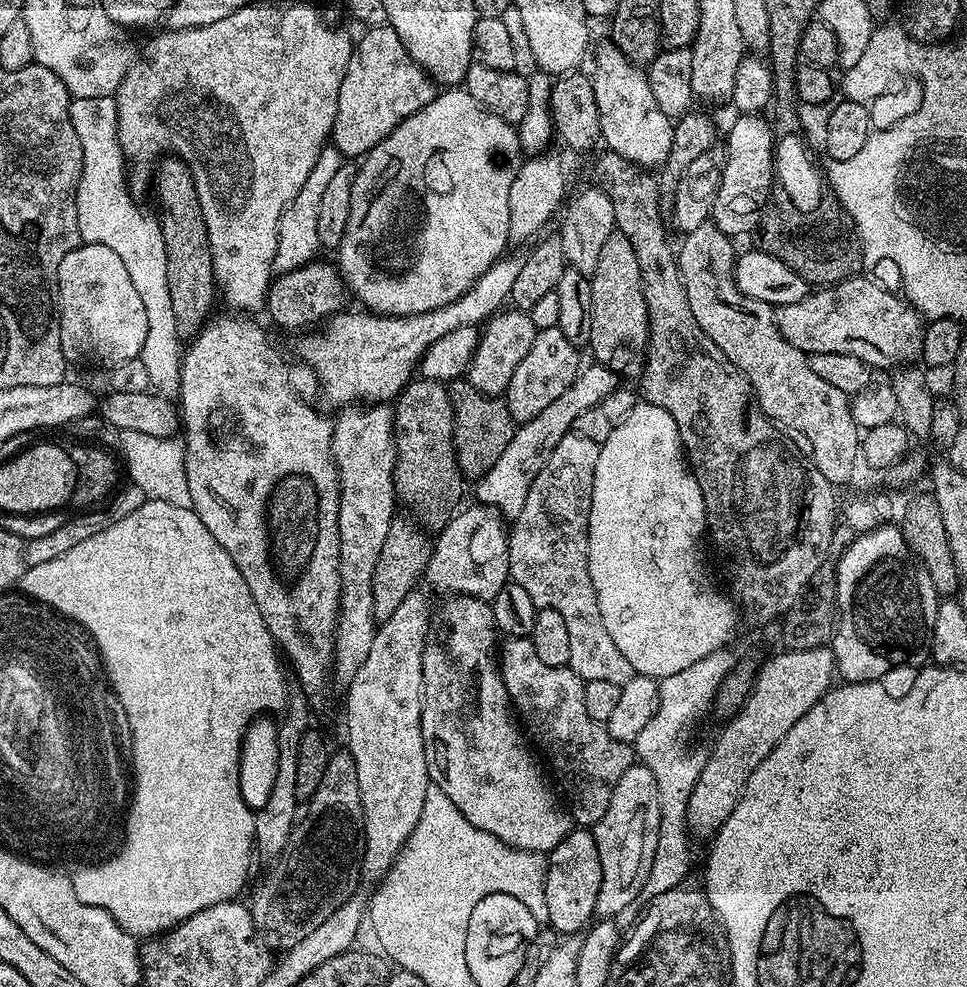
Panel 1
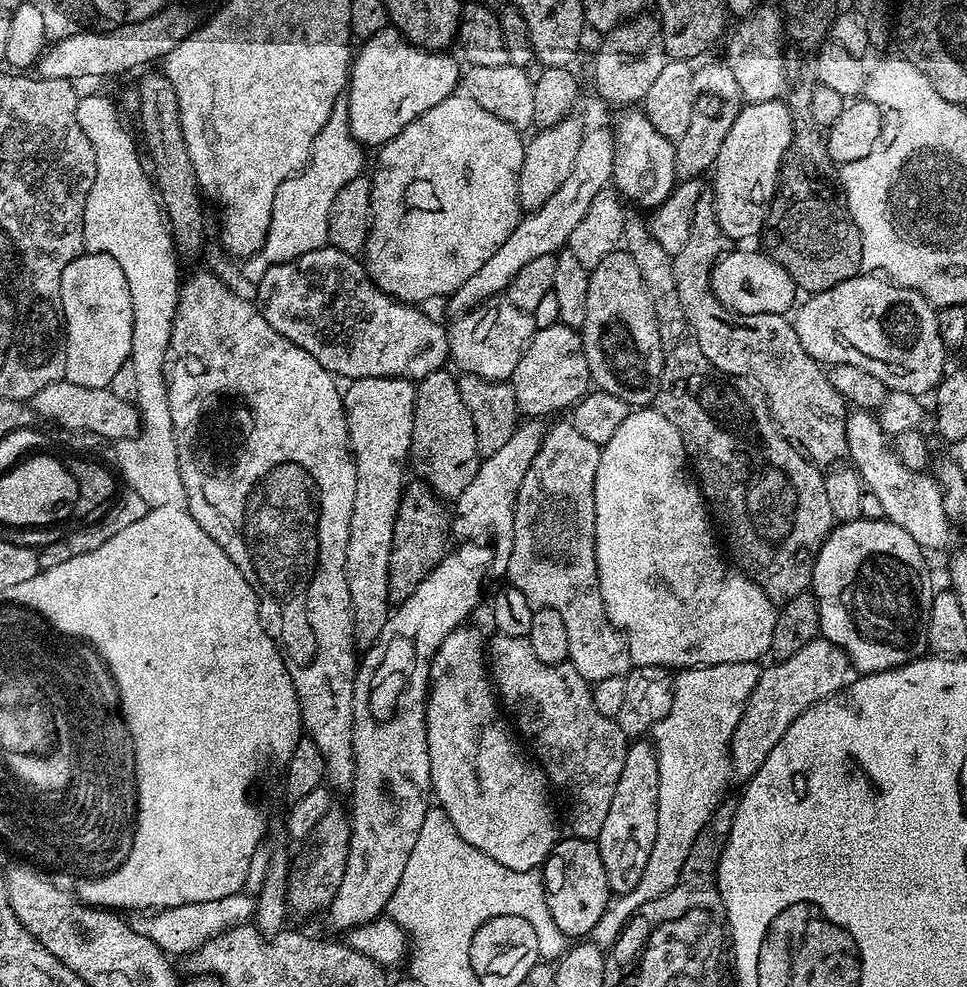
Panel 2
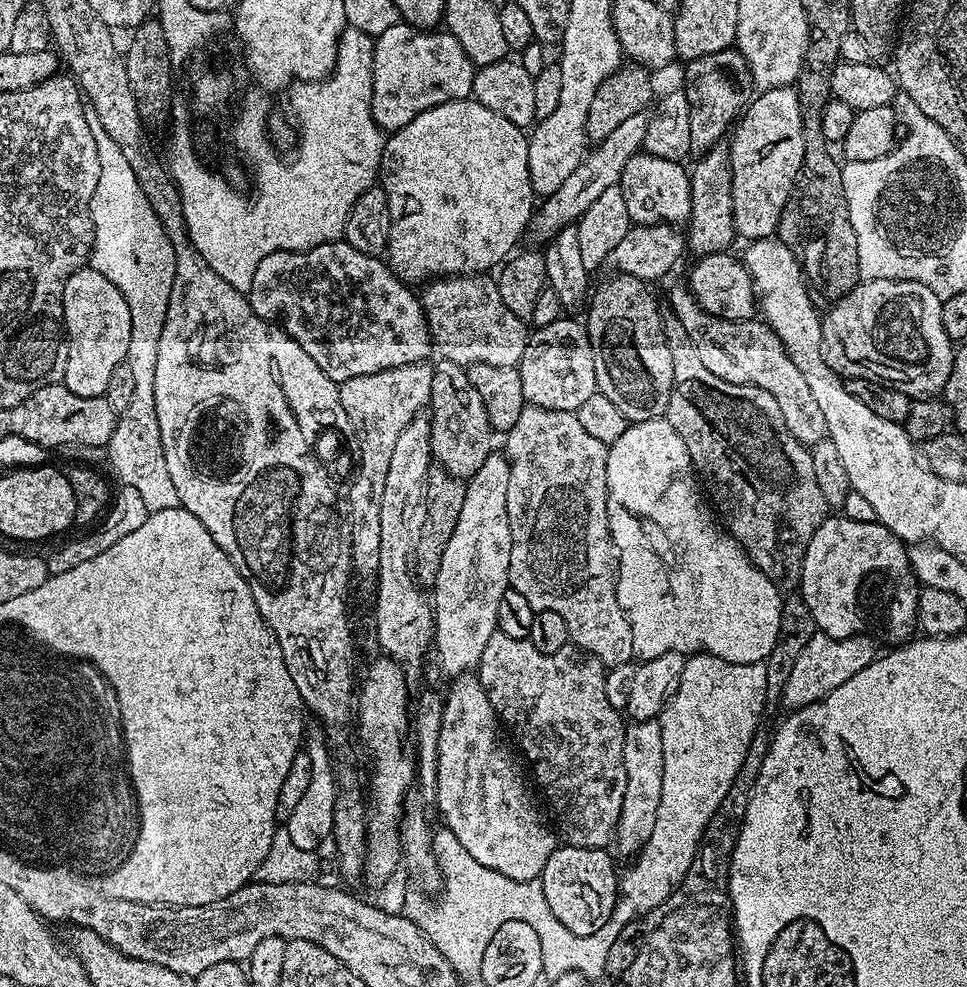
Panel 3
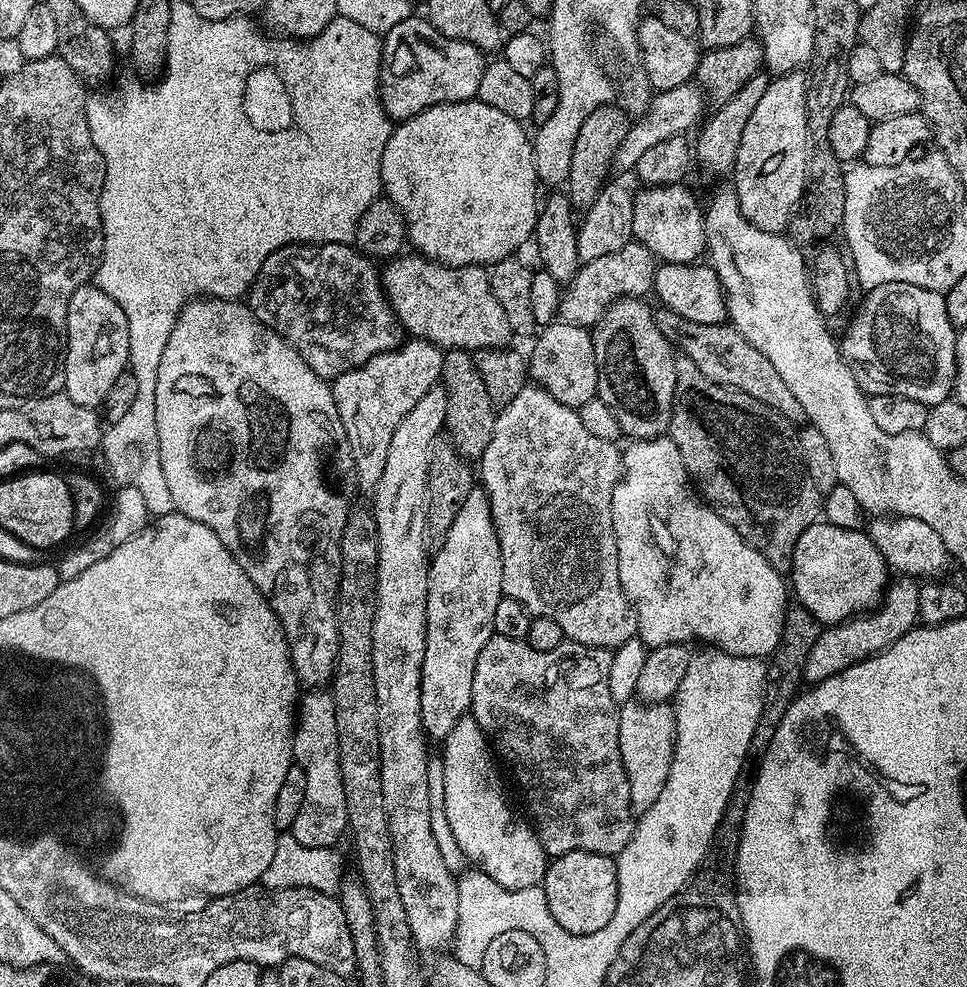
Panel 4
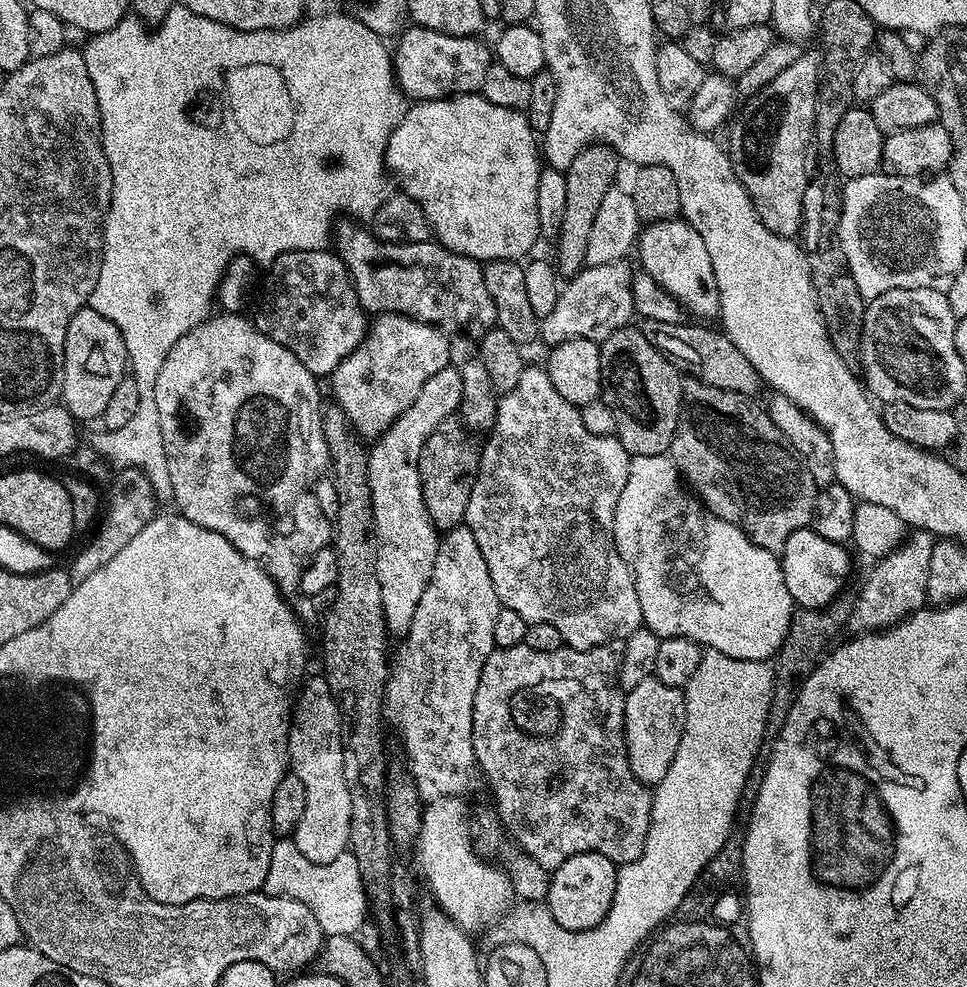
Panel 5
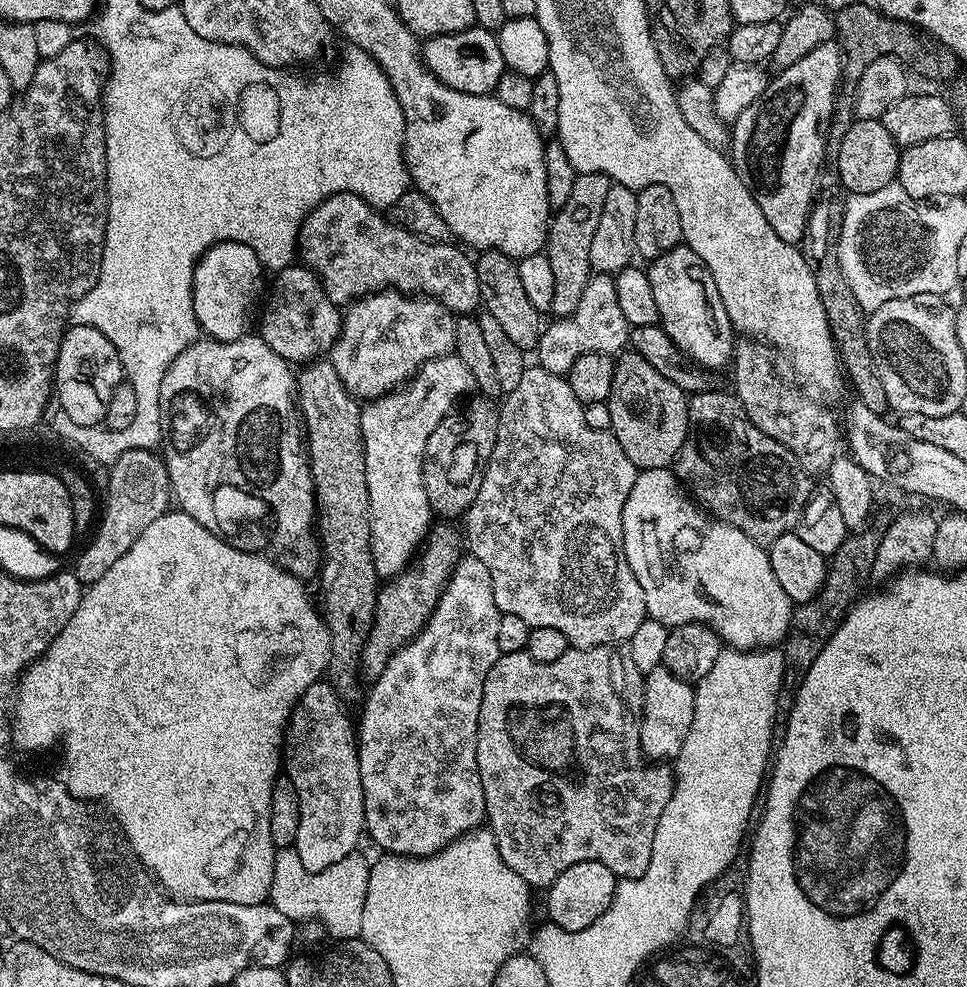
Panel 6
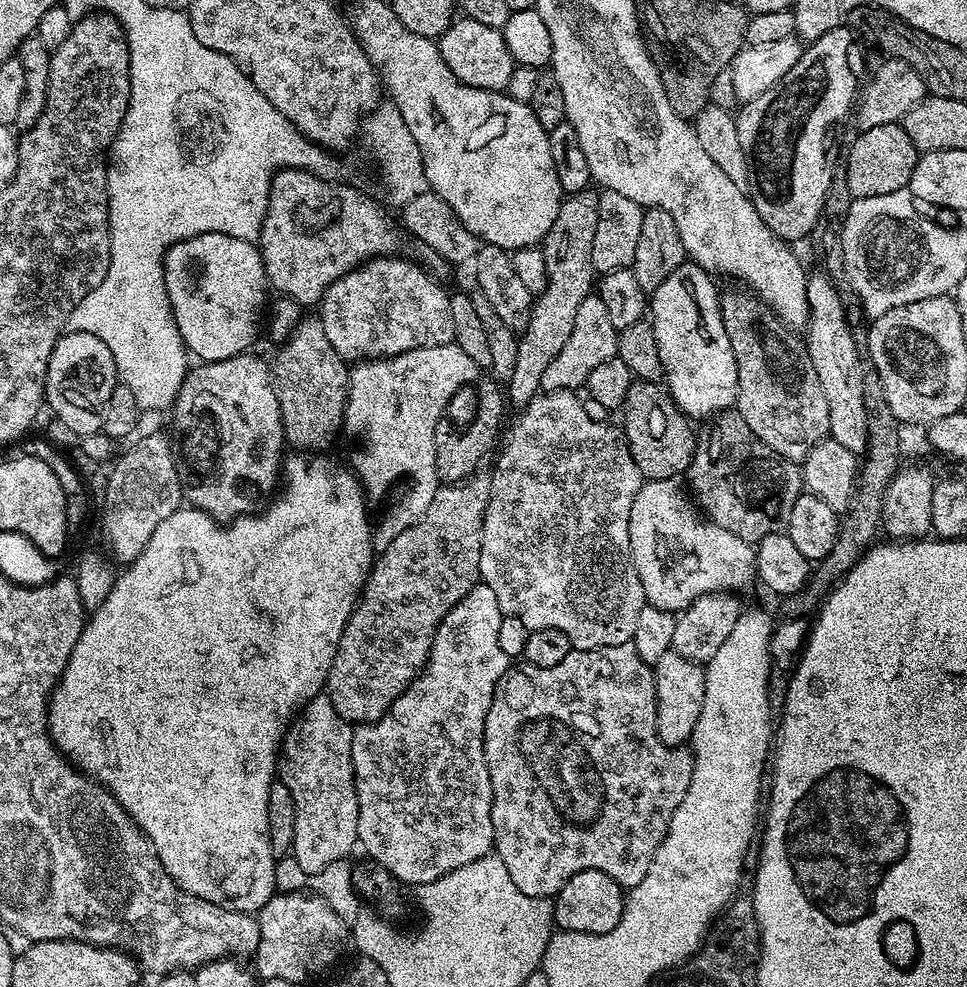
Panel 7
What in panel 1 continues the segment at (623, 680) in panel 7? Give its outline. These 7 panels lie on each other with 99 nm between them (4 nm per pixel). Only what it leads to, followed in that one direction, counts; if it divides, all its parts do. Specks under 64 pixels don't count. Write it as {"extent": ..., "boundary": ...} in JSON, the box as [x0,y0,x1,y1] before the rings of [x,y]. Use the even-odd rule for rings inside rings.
{"extent":[498,639,634,830],"boundary":[[[505,639],[498,648],[498,663],[500,677],[508,691],[508,699],[515,715],[522,721],[531,743],[535,745],[538,752],[538,747],[540,747],[539,755],[541,757],[544,755],[548,759],[553,774],[560,779],[560,784],[564,787],[565,794],[568,795],[566,804],[573,821],[581,828],[589,830],[595,828],[602,814],[606,814],[606,806],[610,806],[610,794],[618,778],[622,778],[622,774],[626,774],[626,770],[634,762],[633,745],[610,738],[607,727],[601,721],[590,718],[590,714],[586,711],[586,698],[584,697],[585,681],[581,680],[579,674],[569,667],[544,665],[538,659],[538,654],[534,654],[531,639]]]}

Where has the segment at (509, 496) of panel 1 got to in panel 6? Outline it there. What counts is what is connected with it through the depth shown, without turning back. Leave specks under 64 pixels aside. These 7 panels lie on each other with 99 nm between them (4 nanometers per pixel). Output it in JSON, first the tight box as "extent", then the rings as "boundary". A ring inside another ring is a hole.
{"extent":[356,554,502,856],"boundary":[[[471,554],[461,555],[451,568],[444,592],[436,602],[428,623],[420,629],[420,633],[412,637],[407,644],[402,645],[388,659],[388,664],[382,674],[371,681],[372,693],[363,701],[364,713],[358,716],[358,743],[356,757],[362,778],[362,794],[364,795],[364,830],[367,839],[372,839],[380,847],[379,851],[393,856],[435,856],[447,844],[457,837],[479,828],[485,823],[484,791],[479,777],[478,758],[476,757],[476,732],[478,730],[479,707],[482,705],[483,684],[486,682],[487,672],[502,653],[498,650],[498,622],[501,612],[494,602],[494,586],[490,582],[490,570],[485,564]]]}

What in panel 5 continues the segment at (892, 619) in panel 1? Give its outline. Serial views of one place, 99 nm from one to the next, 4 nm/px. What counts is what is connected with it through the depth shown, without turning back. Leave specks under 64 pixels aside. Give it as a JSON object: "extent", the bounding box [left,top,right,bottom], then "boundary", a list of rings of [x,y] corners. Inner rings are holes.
{"extent":[778,526,852,608],"boundary":[[[811,526],[794,530],[794,534],[786,538],[778,556],[782,574],[786,578],[786,590],[790,590],[793,605],[824,608],[841,595],[845,591],[844,583],[848,580],[848,571],[852,568],[848,550],[845,545],[830,542],[830,538],[822,538],[822,534],[818,534]]]}

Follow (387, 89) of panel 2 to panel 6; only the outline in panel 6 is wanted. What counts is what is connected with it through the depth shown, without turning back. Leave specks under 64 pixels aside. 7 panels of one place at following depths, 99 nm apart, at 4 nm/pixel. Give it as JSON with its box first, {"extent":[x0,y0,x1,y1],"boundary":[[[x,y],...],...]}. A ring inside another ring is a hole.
{"extent":[422,26,506,96],"boundary":[[[479,26],[445,36],[427,37],[422,44],[422,55],[425,68],[431,70],[443,84],[459,92],[475,96],[495,93],[498,78],[502,78],[506,70],[497,33]]]}

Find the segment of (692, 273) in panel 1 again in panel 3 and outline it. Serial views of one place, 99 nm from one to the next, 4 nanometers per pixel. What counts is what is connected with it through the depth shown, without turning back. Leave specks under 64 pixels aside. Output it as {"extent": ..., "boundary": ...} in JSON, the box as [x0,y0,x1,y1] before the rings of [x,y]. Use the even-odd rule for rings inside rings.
{"extent":[668,143,827,446],"boundary":[[[727,143],[715,144],[695,161],[696,165],[691,165],[688,174],[690,214],[686,221],[686,248],[696,258],[715,252],[728,252],[732,240],[737,239],[732,202],[732,163],[728,149]],[[684,282],[669,290],[668,300],[672,303],[671,315],[676,316],[686,334],[690,334],[690,342],[694,342],[694,350],[698,350],[698,359],[702,366],[706,366],[706,370],[710,370],[710,374],[718,374],[718,378],[726,382],[753,384],[766,390],[766,394],[772,395],[774,402],[778,402],[786,430],[800,444],[811,446],[827,437],[826,418],[822,418],[818,402],[814,402],[802,372],[794,366],[788,351],[784,349],[784,343],[770,325],[760,318],[723,320],[712,316],[701,308]]]}

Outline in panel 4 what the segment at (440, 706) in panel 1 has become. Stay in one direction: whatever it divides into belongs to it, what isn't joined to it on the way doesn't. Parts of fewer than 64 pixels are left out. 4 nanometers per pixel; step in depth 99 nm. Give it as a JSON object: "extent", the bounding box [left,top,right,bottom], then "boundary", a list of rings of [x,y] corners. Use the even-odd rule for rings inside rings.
{"extent":[442,714,550,890],"boundary":[[[469,714],[450,730],[447,739],[442,742],[442,759],[444,761],[444,781],[446,782],[446,822],[450,822],[450,834],[454,834],[454,842],[462,850],[465,861],[472,860],[479,871],[484,872],[498,886],[506,886],[510,890],[526,890],[543,885],[544,875],[550,863],[550,857],[544,851],[542,842],[537,836],[535,827],[527,819],[512,820],[512,804],[504,793],[504,780],[496,769],[497,757],[489,736],[483,732],[475,718]]]}

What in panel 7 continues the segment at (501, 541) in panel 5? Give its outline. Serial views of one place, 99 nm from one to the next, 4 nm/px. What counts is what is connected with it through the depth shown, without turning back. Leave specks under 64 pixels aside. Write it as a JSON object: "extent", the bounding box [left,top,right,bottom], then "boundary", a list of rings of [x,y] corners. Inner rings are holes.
{"extent":[480,391,646,652],"boundary":[[[575,391],[544,392],[533,396],[531,402],[521,411],[524,413],[513,422],[508,437],[507,432],[503,437],[495,457],[496,469],[491,469],[490,472],[492,485],[482,522],[480,543],[480,580],[483,587],[494,590],[494,598],[498,598],[498,606],[503,616],[519,618],[522,626],[530,630],[562,630],[562,634],[570,638],[573,649],[585,652],[631,641],[634,626],[638,626],[638,614],[642,614],[646,606],[642,582],[638,578],[638,570],[634,570],[634,558],[630,550],[630,506],[634,506],[634,498],[640,489],[642,477],[628,449],[628,441],[617,429],[615,432],[611,428],[611,423],[594,422],[594,418],[588,417],[584,400],[576,396],[579,395]]]}

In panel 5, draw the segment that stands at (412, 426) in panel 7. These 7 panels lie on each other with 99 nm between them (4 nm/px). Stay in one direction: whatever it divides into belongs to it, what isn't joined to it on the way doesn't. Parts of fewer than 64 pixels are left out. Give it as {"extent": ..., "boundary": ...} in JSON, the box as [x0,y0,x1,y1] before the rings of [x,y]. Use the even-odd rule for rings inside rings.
{"extent":[368,367,462,634],"boundary":[[[452,367],[438,370],[422,394],[414,398],[414,406],[403,412],[371,445],[368,452],[368,485],[372,499],[372,527],[376,545],[376,573],[382,590],[384,621],[389,633],[406,634],[414,622],[414,610],[422,598],[422,590],[430,582],[434,558],[438,554],[441,537],[430,522],[430,514],[422,498],[422,482],[418,462],[422,446],[438,422],[456,416],[462,402],[462,378]]]}

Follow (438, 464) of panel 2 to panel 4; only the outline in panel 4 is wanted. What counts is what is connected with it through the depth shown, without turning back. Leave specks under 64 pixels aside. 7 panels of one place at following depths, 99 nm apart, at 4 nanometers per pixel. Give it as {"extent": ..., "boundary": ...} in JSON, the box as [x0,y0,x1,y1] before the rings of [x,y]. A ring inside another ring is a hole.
{"extent":[440,348,498,458],"boundary":[[[463,348],[447,349],[444,352],[440,379],[442,387],[446,390],[444,427],[447,439],[459,456],[479,458],[486,450],[486,446],[490,446],[498,408],[492,403],[490,393],[486,391],[486,382],[482,382],[482,374],[478,374],[478,366],[474,366],[472,353],[465,352]]]}

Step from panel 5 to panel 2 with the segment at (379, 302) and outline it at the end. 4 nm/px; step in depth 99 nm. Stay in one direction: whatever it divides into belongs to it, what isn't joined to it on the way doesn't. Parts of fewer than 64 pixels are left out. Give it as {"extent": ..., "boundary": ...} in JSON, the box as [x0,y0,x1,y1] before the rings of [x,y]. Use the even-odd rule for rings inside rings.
{"extent":[448,298,536,381],"boundary":[[[507,298],[484,301],[478,308],[457,315],[448,328],[448,355],[451,363],[460,367],[461,373],[469,372],[487,380],[511,381],[514,366],[522,358],[526,346],[536,333],[531,312],[518,310]]]}

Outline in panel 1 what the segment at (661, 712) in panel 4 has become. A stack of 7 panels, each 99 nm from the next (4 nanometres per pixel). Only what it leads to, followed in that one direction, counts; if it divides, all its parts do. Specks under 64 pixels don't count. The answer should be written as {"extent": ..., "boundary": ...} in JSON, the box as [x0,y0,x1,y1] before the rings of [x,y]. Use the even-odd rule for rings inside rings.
{"extent":[591,762,659,917],"boundary":[[[633,762],[626,770],[626,774],[622,774],[622,778],[618,778],[618,782],[610,794],[610,806],[606,806],[606,814],[602,814],[602,818],[595,828],[591,829],[592,836],[598,842],[598,858],[602,858],[602,890],[598,890],[597,917],[619,917],[622,910],[632,908],[640,900],[642,886],[646,886],[646,878],[650,878],[650,866],[654,866],[654,850],[658,850],[659,789],[654,774],[650,774],[646,765]]]}

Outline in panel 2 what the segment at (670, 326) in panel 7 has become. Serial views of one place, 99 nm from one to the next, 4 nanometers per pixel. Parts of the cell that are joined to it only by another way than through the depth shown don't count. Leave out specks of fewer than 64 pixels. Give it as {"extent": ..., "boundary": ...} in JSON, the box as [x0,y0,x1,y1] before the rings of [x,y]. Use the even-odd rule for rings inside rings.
{"extent":[611,110,678,210],"boundary":[[[643,110],[624,112],[611,125],[614,138],[614,170],[611,183],[625,201],[633,200],[647,210],[655,210],[678,183],[676,145],[667,140],[650,122]]]}

